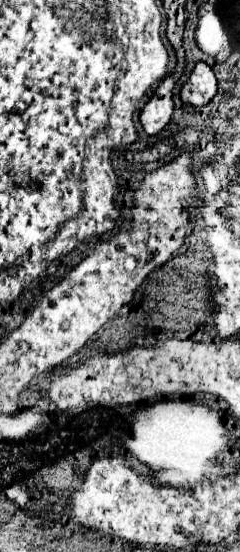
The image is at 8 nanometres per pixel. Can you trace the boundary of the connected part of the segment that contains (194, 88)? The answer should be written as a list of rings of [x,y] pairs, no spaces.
[[[196,63],[192,75],[180,89],[180,99],[186,105],[206,105],[216,95],[216,77],[206,63]]]

